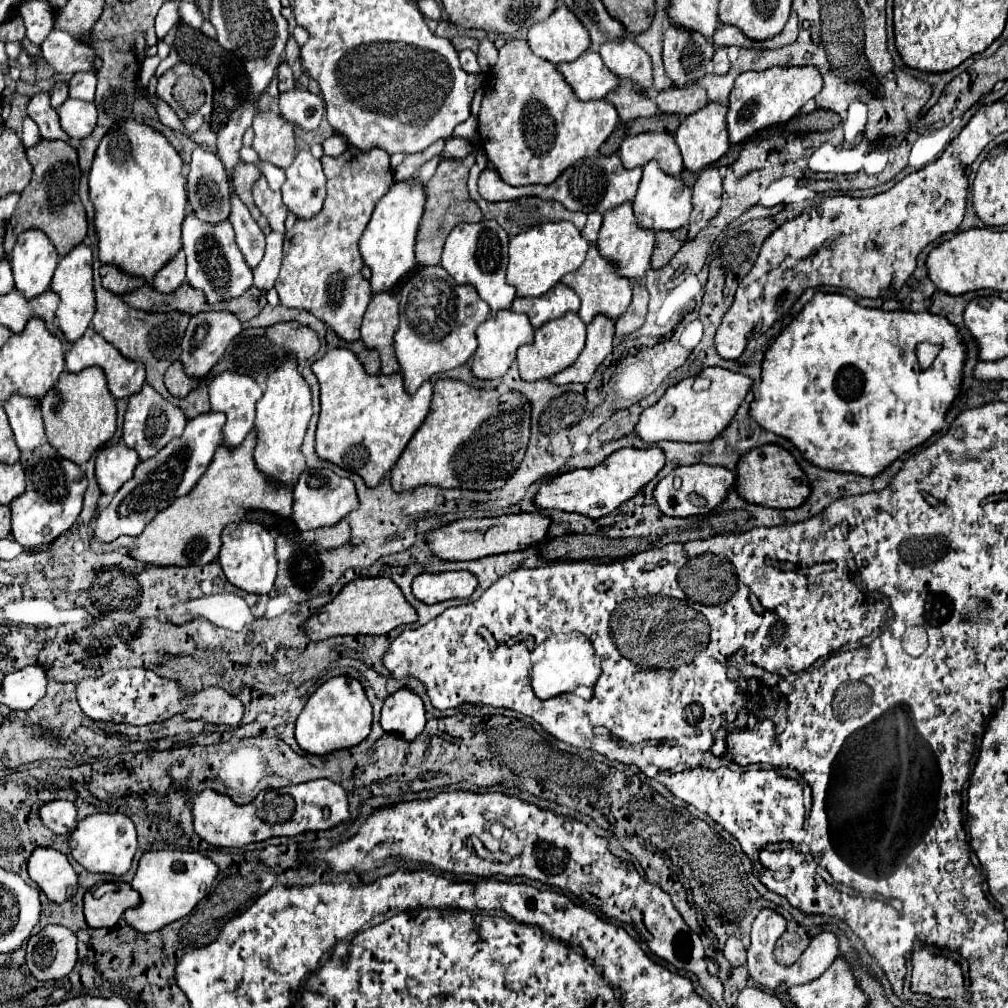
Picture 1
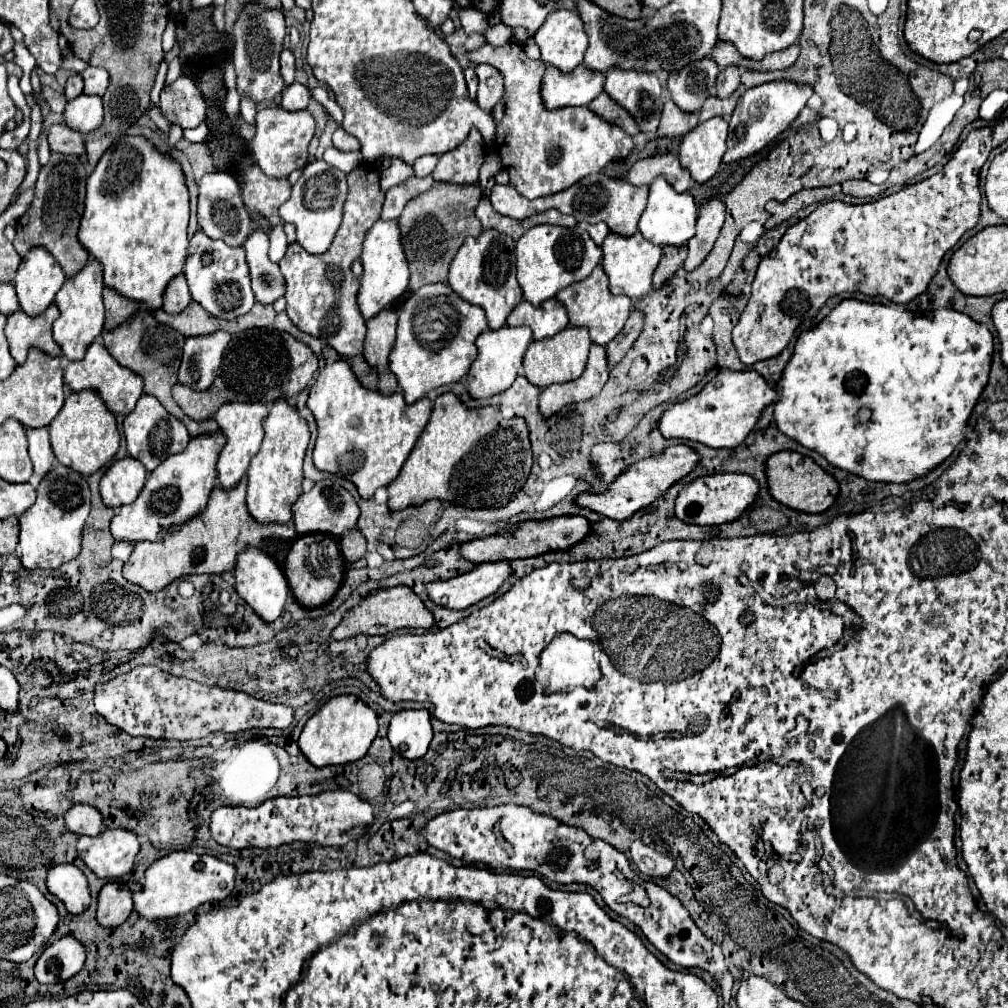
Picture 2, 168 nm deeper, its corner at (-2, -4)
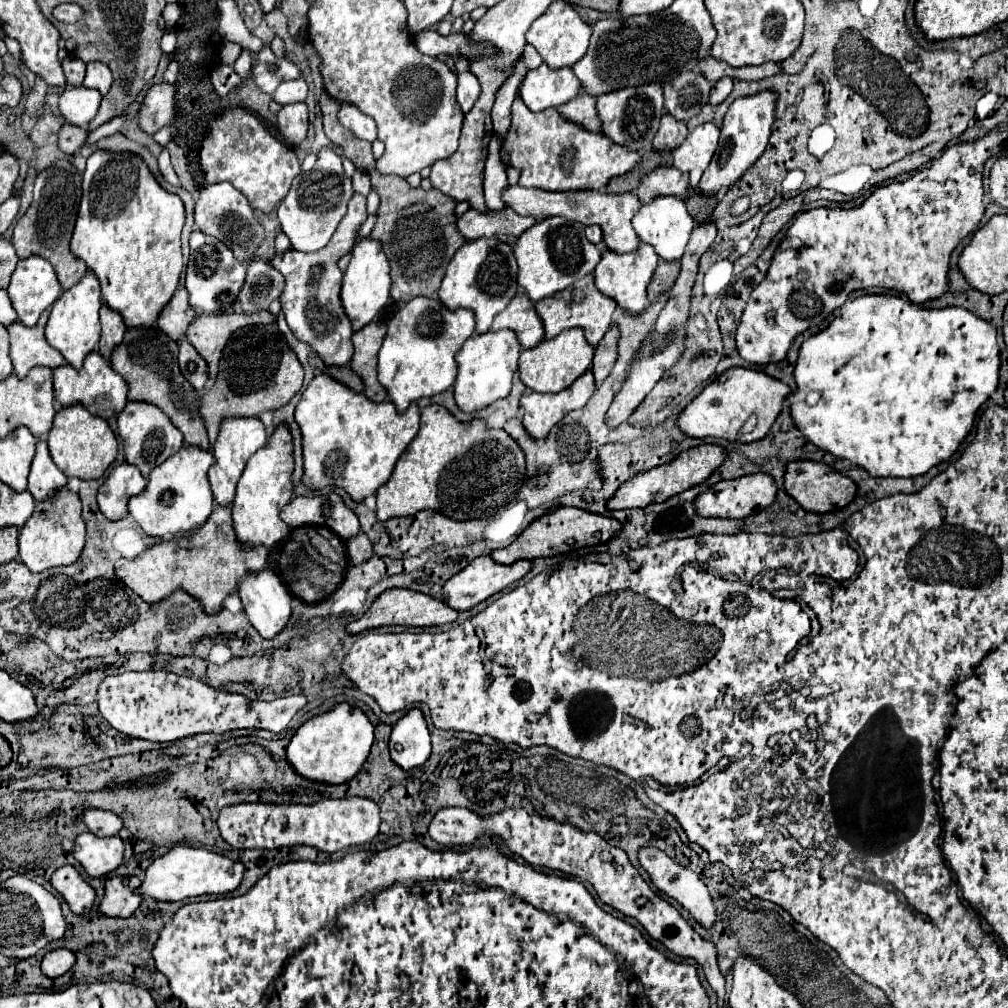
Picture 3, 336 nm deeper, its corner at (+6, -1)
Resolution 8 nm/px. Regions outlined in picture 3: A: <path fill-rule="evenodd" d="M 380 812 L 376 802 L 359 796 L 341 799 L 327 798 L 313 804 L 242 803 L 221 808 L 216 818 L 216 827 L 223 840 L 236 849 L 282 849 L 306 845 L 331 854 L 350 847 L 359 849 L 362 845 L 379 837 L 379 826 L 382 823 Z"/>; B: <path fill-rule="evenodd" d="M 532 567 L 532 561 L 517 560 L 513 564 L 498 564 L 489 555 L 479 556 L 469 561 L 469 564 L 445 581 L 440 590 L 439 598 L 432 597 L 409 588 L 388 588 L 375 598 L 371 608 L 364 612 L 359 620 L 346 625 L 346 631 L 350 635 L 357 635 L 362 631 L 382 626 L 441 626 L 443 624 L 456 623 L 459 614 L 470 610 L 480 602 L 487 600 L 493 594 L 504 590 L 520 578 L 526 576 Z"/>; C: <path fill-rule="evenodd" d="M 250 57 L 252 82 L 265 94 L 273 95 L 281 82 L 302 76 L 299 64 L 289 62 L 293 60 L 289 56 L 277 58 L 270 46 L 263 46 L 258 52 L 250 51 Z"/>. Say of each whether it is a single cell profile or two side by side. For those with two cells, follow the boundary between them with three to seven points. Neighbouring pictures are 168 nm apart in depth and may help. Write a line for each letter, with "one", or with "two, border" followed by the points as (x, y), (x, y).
A: one
B: two, border (439, 597), (446, 605), (453, 607), (459, 613)
C: one

